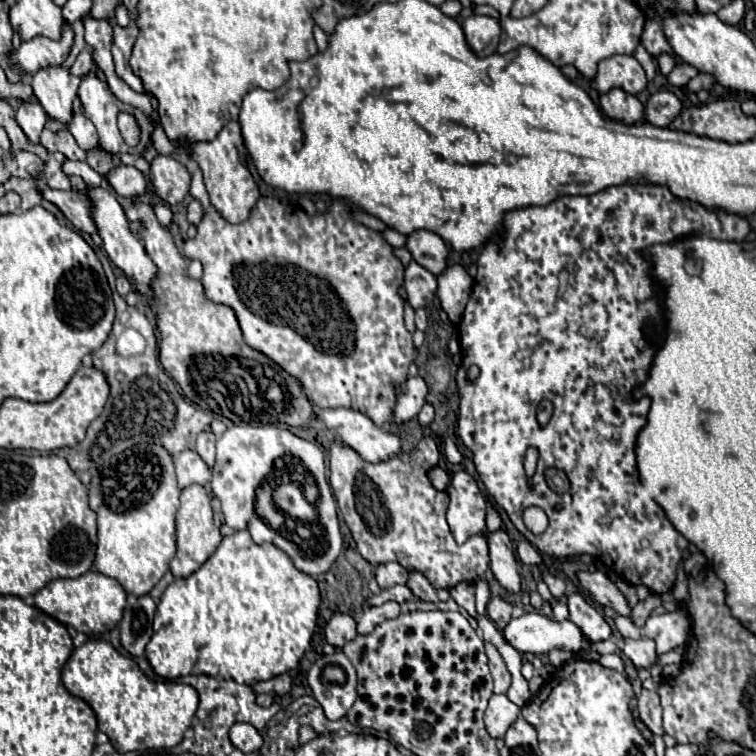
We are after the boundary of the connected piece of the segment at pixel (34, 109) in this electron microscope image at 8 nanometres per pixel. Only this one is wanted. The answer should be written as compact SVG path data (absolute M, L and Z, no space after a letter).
M22 101L22 105L16 109L16 121L22 127L22 131L26 133L26 137L32 143L38 143L40 133L42 133L44 123L46 123L46 111L42 109L40 103Z

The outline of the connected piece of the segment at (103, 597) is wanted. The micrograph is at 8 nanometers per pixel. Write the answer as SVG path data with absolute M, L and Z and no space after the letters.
M88 571L76 579L56 579L36 593L36 607L40 611L86 635L100 635L112 631L122 619L124 605L126 605L124 587L116 579L106 577L98 571Z

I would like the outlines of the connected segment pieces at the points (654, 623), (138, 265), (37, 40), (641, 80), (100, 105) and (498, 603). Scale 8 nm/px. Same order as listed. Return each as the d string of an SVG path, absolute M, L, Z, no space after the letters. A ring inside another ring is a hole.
M682 609L662 615L650 615L644 625L644 635L656 643L656 653L662 655L678 645L684 645L690 631L690 619Z
M86 185L86 187L84 187L84 195L86 195L88 203L90 203L90 213L92 213L96 231L98 231L98 235L102 237L102 247L104 247L104 251L108 253L108 257L112 259L114 265L118 265L128 277L134 279L138 291L140 291L142 295L150 297L150 293L152 293L152 291L150 291L150 283L152 283L152 279L156 277L158 269L154 267L152 259L146 255L140 237L130 231L130 225L128 225L128 219L126 219L126 215L124 215L122 205L116 201L116 197L112 195L112 191L108 191L108 189L102 187L102 185L100 185L100 187L90 187L90 185Z
M72 27L64 29L60 41L38 35L30 41L22 41L20 47L16 49L10 49L6 63L12 65L12 69L18 73L34 75L42 67L60 65L68 57L72 41L74 41Z
M612 55L598 63L590 85L598 93L606 93L612 87L620 87L626 93L640 93L646 87L646 73L634 55Z
M86 75L86 77L82 77L82 83L80 83L80 89L78 89L78 95L80 95L82 105L84 105L84 115L86 115L86 117L94 123L94 127L98 129L98 135L100 135L100 147L102 147L104 151L108 151L108 153L112 153L112 155L116 155L116 153L142 153L142 151L144 151L146 143L150 141L152 123L150 123L150 119L148 119L140 109L136 109L136 107L132 107L132 105L126 105L126 103L118 101L118 99L110 93L108 83L102 81L102 79L98 79L98 77L94 77L94 75ZM120 111L132 113L132 115L136 117L136 121L140 121L140 141L138 141L136 147L126 145L126 141L124 141L122 135L118 133L116 117L118 117Z
M494 597L494 599L490 599L486 613L488 613L490 621L496 623L498 629L504 629L506 623L512 619L512 605L500 597Z

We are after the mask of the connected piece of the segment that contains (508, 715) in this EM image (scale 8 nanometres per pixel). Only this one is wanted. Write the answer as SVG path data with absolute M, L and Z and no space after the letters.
M492 695L490 705L488 705L486 713L484 713L486 731L494 739L504 737L504 733L518 719L518 715L520 715L520 709L506 695Z

